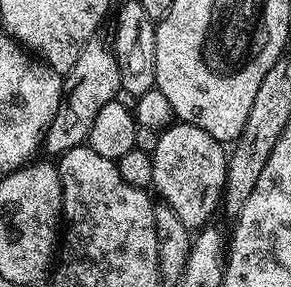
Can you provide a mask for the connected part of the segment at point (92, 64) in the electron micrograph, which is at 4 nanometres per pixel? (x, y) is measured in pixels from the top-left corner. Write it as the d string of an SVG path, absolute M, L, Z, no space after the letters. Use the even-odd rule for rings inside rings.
M101 37L90 39L89 44L79 53L79 61L75 61L75 65L64 72L59 109L55 113L55 121L51 121L45 134L44 154L60 157L71 149L82 146L89 138L91 125L95 125L95 116L99 114L99 109L114 102L121 90L119 65L113 55L112 46L107 45L106 40L104 43Z

